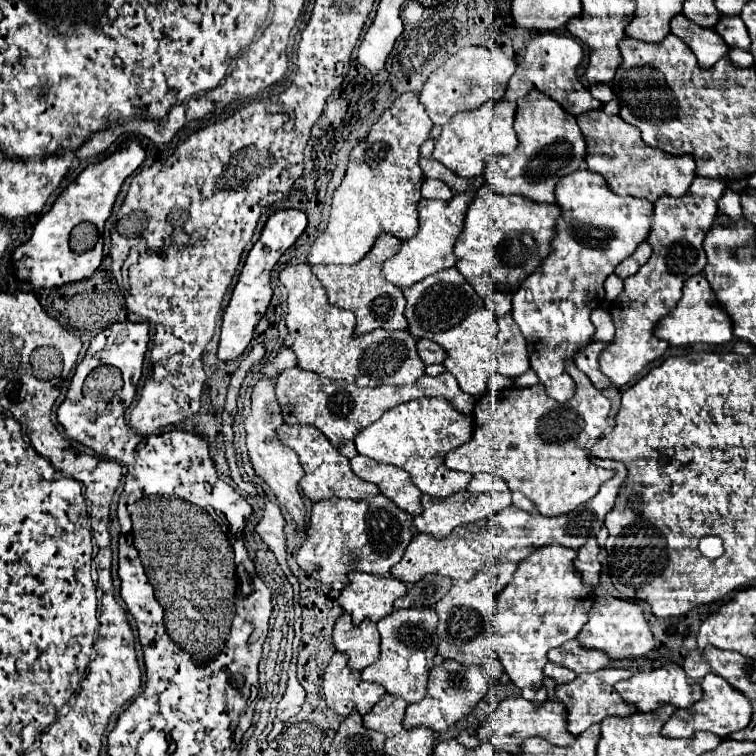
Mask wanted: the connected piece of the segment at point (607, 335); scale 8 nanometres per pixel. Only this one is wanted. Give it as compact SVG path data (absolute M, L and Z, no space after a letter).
M598 307L592 311L592 323L596 327L594 339L592 341L602 341L602 343L610 343L614 337L614 323L610 317L610 311L604 307Z

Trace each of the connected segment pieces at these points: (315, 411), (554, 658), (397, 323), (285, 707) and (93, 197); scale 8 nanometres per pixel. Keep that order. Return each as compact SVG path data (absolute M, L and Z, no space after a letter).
M292 367L292 369L284 369L278 375L278 385L276 385L276 397L282 405L282 415L284 415L284 423L288 425L312 425L318 431L322 431L330 443L348 459L356 457L358 451L354 447L354 437L370 423L374 423L376 419L380 419L382 413L386 413L388 409L412 401L412 399L420 399L420 397L444 397L448 401L452 401L456 405L456 409L460 409L466 415L472 415L474 409L474 397L464 393L458 387L458 381L450 375L450 373L440 373L436 377L426 377L422 375L420 381L416 381L414 385L406 385L406 387L356 387L354 383L350 383L348 387L338 387L332 385L332 381L322 379L316 373Z
M576 639L564 643L564 645L558 647L558 649L552 649L552 651L548 653L548 659L550 659L552 663L556 663L556 665L564 665L564 667L572 669L576 675L604 669L604 667L608 667L608 663L610 663L610 659L608 659L604 653L582 649Z
M382 235L374 243L372 251L356 265L350 265L350 267L314 265L312 267L312 273L320 279L320 283L324 285L324 289L328 293L328 301L334 307L348 309L356 315L356 327L354 327L356 335L364 335L374 329L388 329L388 331L406 329L406 317L404 317L406 299L398 287L388 285L388 281L384 281L380 275L382 263L386 259L394 257L398 253L398 249L400 249L400 239L396 239L392 235Z
M290 665L286 693L284 693L282 701L278 703L278 711L276 711L276 719L274 719L274 729L270 733L274 733L278 725L282 725L282 719L298 715L300 709L302 709L302 705L304 705L304 699L306 699L306 691L298 683L298 679L296 679L296 665Z
M126 137L108 159L88 165L78 175L78 179L72 181L60 193L60 197L54 201L52 209L38 221L30 241L20 245L12 253L12 261L14 261L14 269L16 269L18 279L24 279L38 289L40 287L60 287L66 283L88 279L102 263L104 241L100 239L86 253L74 253L68 245L70 231L82 221L90 221L96 227L104 227L104 223L108 221L108 217L112 213L112 207L114 207L114 201L118 197L120 187L142 165L144 159L146 159L146 151L142 149L140 141L136 137Z

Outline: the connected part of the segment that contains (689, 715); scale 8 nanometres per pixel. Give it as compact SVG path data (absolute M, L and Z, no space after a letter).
M710 673L702 679L700 687L702 687L702 699L688 709L676 709L674 715L664 723L664 727L660 731L660 733L664 733L664 737L684 739L684 737L694 737L696 731L710 731L724 739L726 735L740 731L750 723L752 703L740 691L732 689L722 677L716 677Z

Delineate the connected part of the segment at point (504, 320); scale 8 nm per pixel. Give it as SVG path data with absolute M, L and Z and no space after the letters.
M512 315L498 317L500 333L498 333L498 363L500 363L500 373L506 377L518 377L522 375L528 367L528 349L526 341L516 329L516 323L512 321Z

